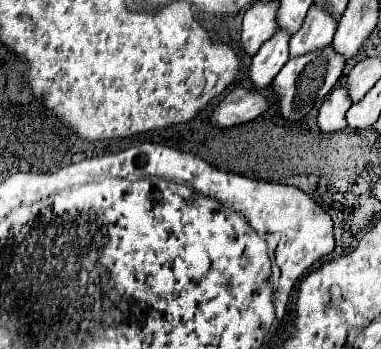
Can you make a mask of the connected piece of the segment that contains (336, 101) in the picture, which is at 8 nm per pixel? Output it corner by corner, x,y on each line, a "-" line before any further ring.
337,85
321,103
317,123
323,133
335,133
347,127
345,113
351,107
347,85

